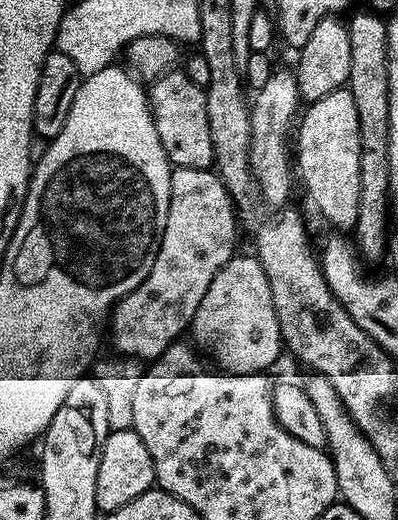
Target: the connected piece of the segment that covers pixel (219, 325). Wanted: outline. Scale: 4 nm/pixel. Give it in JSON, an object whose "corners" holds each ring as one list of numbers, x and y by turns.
{"corners":[[234,256,211,280,191,323,192,341,206,346,222,371,259,374,268,371,283,354,281,329,271,300,271,284,256,257]]}

